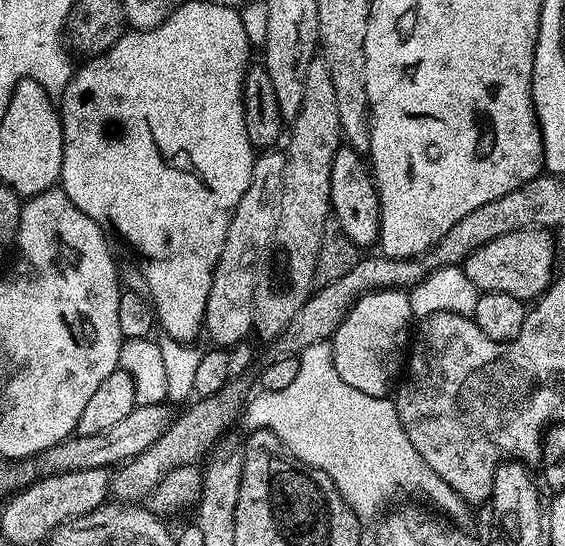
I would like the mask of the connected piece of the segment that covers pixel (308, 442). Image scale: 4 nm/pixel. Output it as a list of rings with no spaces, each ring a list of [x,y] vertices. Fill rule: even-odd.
[[[328,343],[307,346],[297,362],[295,379],[284,388],[274,392],[258,391],[248,397],[243,408],[243,422],[246,429],[266,428],[271,430],[281,440],[285,451],[294,460],[307,465],[308,468],[318,468],[335,482],[339,494],[353,508],[358,520],[362,522],[376,521],[379,513],[386,506],[392,505],[396,496],[426,496],[437,508],[442,508],[449,516],[461,516],[467,511],[467,505],[427,462],[411,446],[411,438],[403,430],[399,422],[396,403],[383,396],[363,394],[363,390],[355,390],[355,386],[347,386],[339,374],[335,374],[333,365],[333,349]]]

